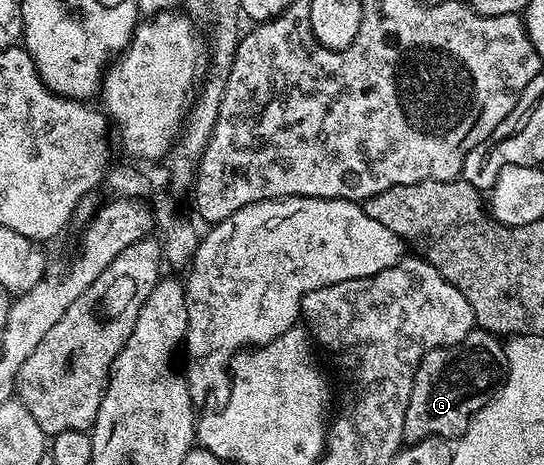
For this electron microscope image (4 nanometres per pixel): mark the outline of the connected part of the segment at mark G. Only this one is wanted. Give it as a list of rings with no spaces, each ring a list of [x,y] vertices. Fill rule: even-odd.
[[[476,329],[470,331],[463,338],[463,342],[453,345],[452,347],[434,347],[429,353],[425,353],[425,357],[421,361],[421,365],[417,369],[417,373],[413,377],[413,393],[409,393],[409,409],[405,409],[405,429],[403,430],[403,438],[407,443],[416,443],[422,439],[445,439],[448,441],[458,440],[460,435],[465,433],[465,429],[471,424],[471,418],[477,414],[484,405],[486,405],[492,397],[492,394],[499,390],[503,385],[504,379],[507,377],[507,348],[496,336],[490,331]]]

